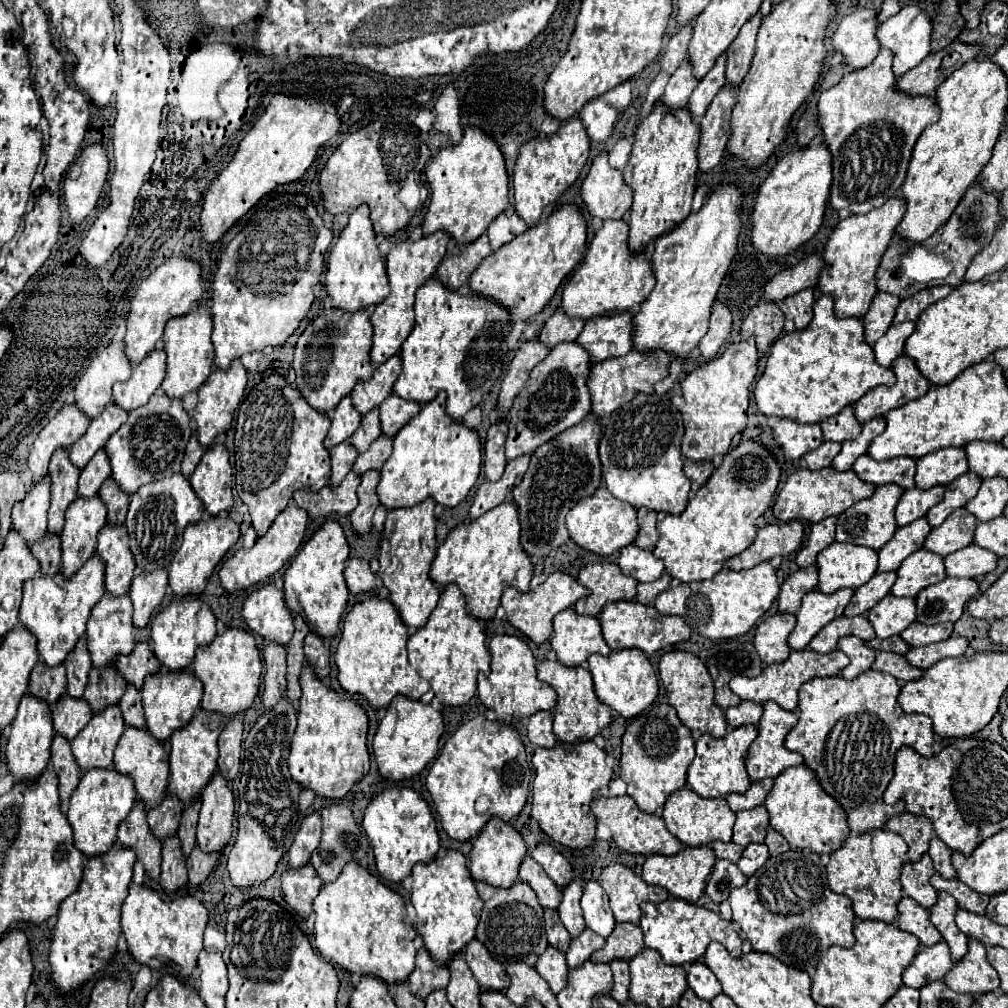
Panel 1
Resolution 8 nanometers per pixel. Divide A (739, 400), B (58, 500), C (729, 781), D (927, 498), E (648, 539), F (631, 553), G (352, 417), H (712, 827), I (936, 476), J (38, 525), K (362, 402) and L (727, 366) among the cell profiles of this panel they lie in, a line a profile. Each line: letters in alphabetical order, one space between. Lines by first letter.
A L
B
C
D
E
F
G
H
I
J
K

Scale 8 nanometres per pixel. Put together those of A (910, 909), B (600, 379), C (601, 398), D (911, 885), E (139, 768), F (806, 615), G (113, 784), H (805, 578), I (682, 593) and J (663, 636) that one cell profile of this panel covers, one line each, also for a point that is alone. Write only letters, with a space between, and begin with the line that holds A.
A
B C
D
E
F
G
H
I
J

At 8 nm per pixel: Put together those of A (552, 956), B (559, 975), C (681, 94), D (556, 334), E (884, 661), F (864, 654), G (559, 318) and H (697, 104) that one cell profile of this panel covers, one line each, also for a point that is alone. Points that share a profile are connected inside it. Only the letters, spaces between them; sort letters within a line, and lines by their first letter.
A B
C
D G
E
F
H

